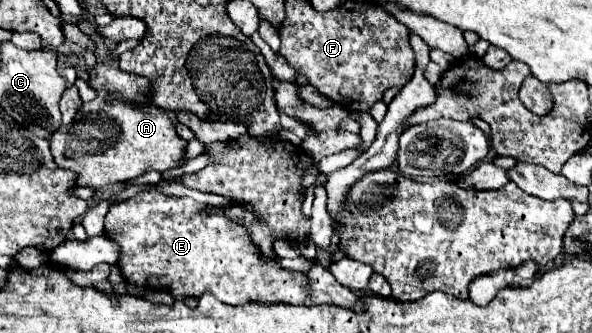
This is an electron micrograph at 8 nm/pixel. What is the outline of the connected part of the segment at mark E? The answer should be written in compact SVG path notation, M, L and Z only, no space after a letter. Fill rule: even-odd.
M144 190L134 198L120 200L110 204L104 234L118 242L120 246L120 272L124 280L136 288L146 290L166 290L174 300L184 300L186 306L196 306L198 298L204 294L214 294L220 302L236 306L246 302L266 302L266 304L302 304L312 306L310 296L306 294L306 274L296 270L286 270L278 262L280 258L264 258L254 246L250 232L242 224L234 224L220 214L204 214L204 204L186 198L170 196L160 190Z

